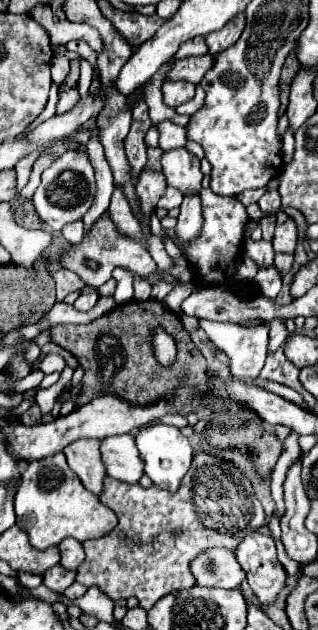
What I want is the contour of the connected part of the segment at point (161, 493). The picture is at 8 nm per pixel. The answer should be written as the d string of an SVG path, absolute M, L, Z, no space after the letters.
M200 449L194 453L190 471L176 493L158 485L144 489L138 483L124 483L106 475L100 501L114 509L120 521L106 537L82 543L86 559L78 567L76 581L86 587L96 585L114 601L134 596L146 611L161 597L194 587L194 577L188 569L194 553L208 549L208 545L236 549L248 533L266 525L264 507L254 495L250 479L240 469Z

